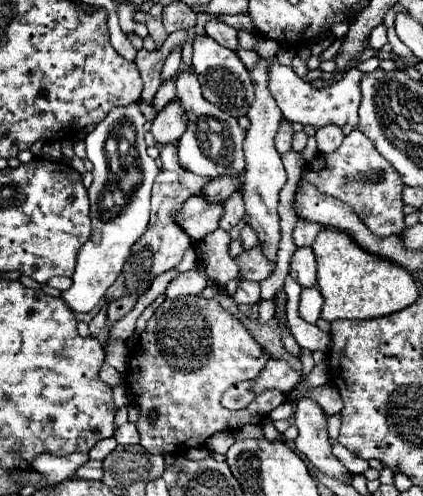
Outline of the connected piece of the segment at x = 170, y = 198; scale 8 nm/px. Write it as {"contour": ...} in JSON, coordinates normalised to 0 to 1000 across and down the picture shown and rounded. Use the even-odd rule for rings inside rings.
{"contour":[[[416,292],[383,296],[378,321],[388,333],[359,377],[359,433],[355,433],[350,462],[336,474],[336,482],[326,482],[326,490],[317,490],[317,502],[307,506],[307,518],[288,542],[303,591],[322,591],[322,595],[340,591],[340,583],[355,575],[355,563],[416,538],[430,526],[435,510],[449,502],[454,482],[444,474],[435,474],[430,458],[416,450],[416,429],[430,421],[430,409],[440,409],[440,401],[449,401],[454,393],[468,393],[478,385],[478,377],[487,377],[487,369],[496,369],[496,361],[478,361],[478,357],[440,345],[421,329]]]}

